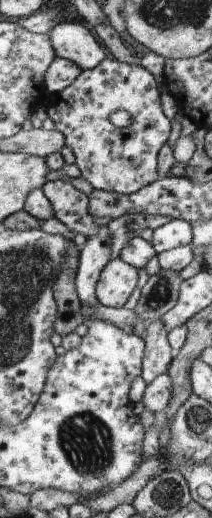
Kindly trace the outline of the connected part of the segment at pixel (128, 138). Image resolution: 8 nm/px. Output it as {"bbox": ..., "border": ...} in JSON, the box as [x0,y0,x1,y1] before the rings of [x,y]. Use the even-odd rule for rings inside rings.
{"bbox":[48,56,171,195],"border":[[[108,56],[96,69],[84,70],[81,76],[68,89],[61,91],[48,110],[49,116],[68,138],[67,146],[76,155],[76,164],[83,177],[90,181],[95,189],[130,195],[157,181],[159,175],[159,154],[163,144],[169,138],[171,126],[161,110],[161,96],[155,84],[155,78],[141,68],[141,65],[130,65],[121,62],[117,57]],[[119,110],[125,110],[131,117],[131,124],[119,128],[111,122],[111,116]]]}

